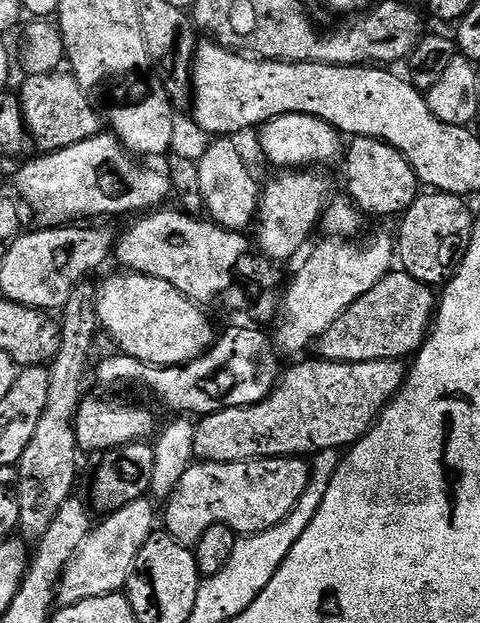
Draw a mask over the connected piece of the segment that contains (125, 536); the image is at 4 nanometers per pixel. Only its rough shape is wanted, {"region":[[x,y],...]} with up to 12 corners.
{"region":[[159,512],[104,517],[58,584],[65,607],[122,591]]}

